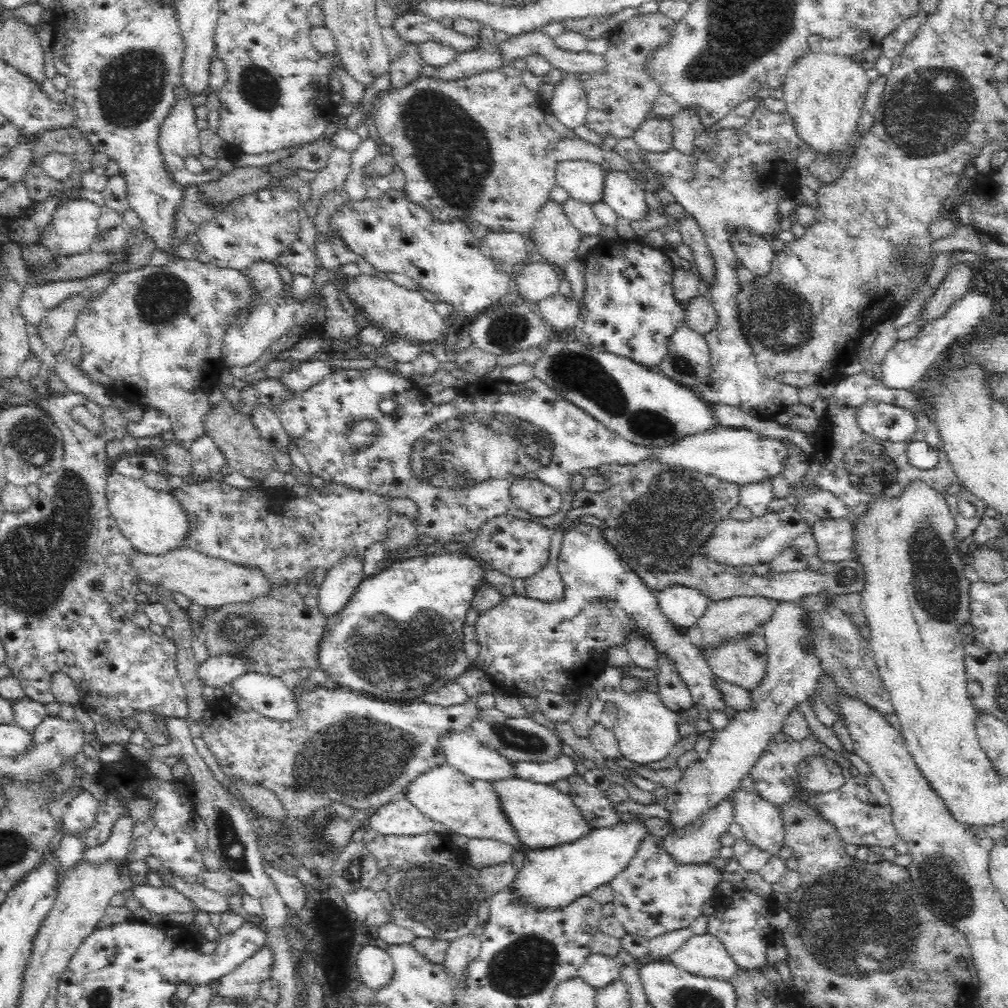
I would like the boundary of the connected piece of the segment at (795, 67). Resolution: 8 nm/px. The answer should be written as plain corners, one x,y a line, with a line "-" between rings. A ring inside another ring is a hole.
811,37
807,42
806,50
790,65
787,70
783,88
783,100
786,102
787,112
797,134
809,145
810,150
821,154
838,152
845,146
859,143
854,130
858,128
860,114
864,106
867,90
871,84
866,69
848,55
825,51
822,49
820,38

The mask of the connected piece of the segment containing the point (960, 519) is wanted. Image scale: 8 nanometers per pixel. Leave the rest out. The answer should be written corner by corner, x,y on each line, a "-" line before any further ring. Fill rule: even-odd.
875,371
860,376
844,376
835,386
835,390
827,399
828,407
821,418
825,428
819,429
815,434
813,453
808,458
809,467
801,478
803,490
821,490
835,494
848,507
848,519
861,518
870,510
870,504
878,500
892,500
898,498
906,488
914,482
923,482
934,492
941,494
946,500
949,511
955,522
955,529
951,532
954,542
962,543
976,530
980,520
985,516
986,506
976,495
966,490
956,473
952,470
947,455
938,436
935,424
930,422
928,413
924,412
921,402
916,400
913,391
890,390
881,383
879,374
-
869,403
884,403
909,412
915,418
915,431
902,442
883,441
866,433
858,425
858,410
-
914,441
926,441
936,450
938,462
930,470
920,470
910,464
907,457
908,444
-
960,502
971,502
976,507
976,513
971,518
962,516
958,510

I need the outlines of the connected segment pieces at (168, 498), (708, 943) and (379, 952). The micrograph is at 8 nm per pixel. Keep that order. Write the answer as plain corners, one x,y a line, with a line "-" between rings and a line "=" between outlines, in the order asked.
110,472
107,478
105,491
107,512
132,548
155,555
183,546
187,522
170,492
154,490
142,479
128,478
114,472
=
712,933
693,934
674,954
669,962
690,974
706,978
726,979
738,970
722,941
=
378,942
362,946
356,957
356,966
362,983
373,991
389,983
394,975
394,962
386,948

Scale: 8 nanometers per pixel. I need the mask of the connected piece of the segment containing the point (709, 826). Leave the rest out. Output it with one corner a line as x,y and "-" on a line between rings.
726,798
726,802
694,820
692,826
670,832
662,838
663,851
678,866
708,863
710,858
718,856
720,835
726,833
732,823
731,798

